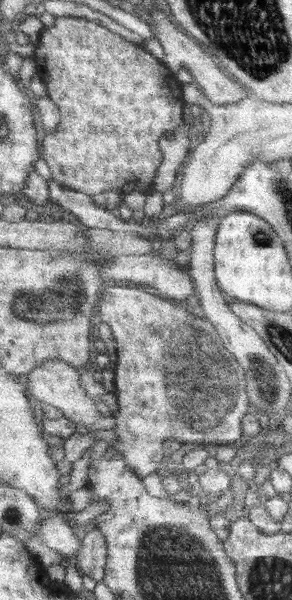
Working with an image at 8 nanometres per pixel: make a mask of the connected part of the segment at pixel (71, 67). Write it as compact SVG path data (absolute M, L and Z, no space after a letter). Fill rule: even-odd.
M55 18L54 25L45 28L36 47L38 51L35 52L34 61L36 62L37 72L47 91L50 91L50 98L56 101L56 105L61 111L61 120L58 124L58 129L56 129L56 133L46 133L43 139L43 159L50 167L52 179L66 187L92 195L106 191L115 191L116 193L122 194L122 196L126 193L134 193L134 191L146 195L150 194L155 189L154 181L158 173L158 168L164 161L164 154L160 149L159 142L162 141L162 137L166 137L166 135L174 133L176 129L180 129L180 126L184 122L184 117L182 117L184 105L172 97L172 91L166 85L166 83L170 83L170 77L172 77L171 69L163 60L157 59L152 53L148 53L143 45L132 43L125 37L118 35L118 33L110 31L107 27L84 18Z

